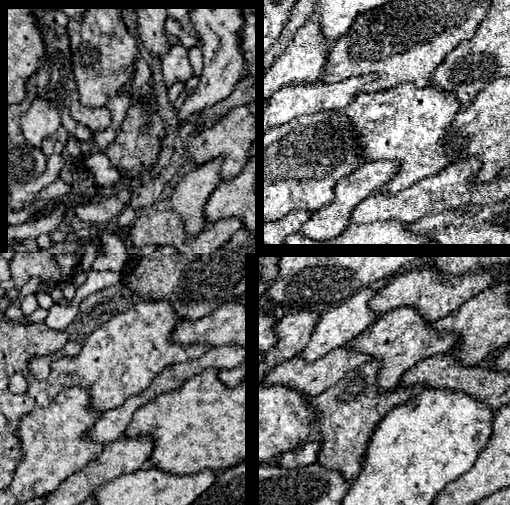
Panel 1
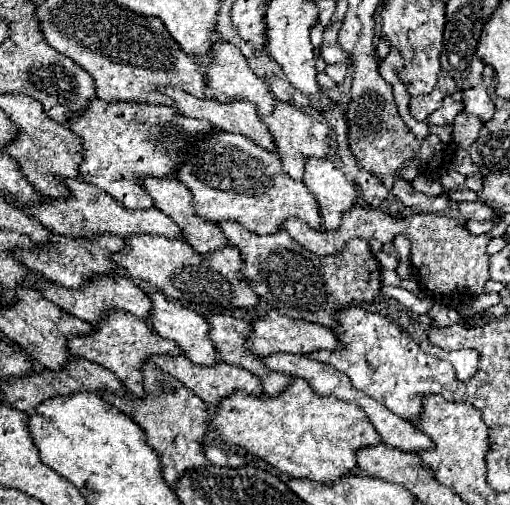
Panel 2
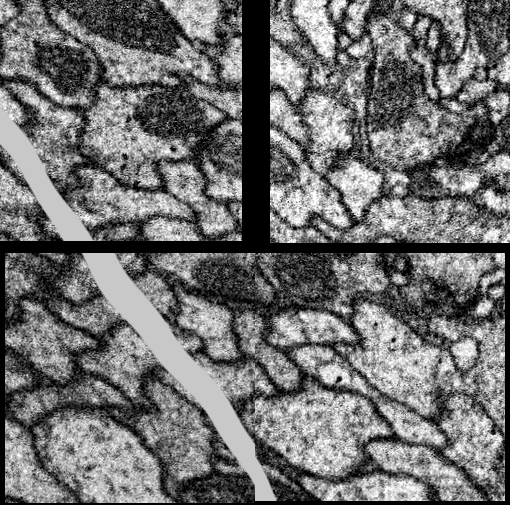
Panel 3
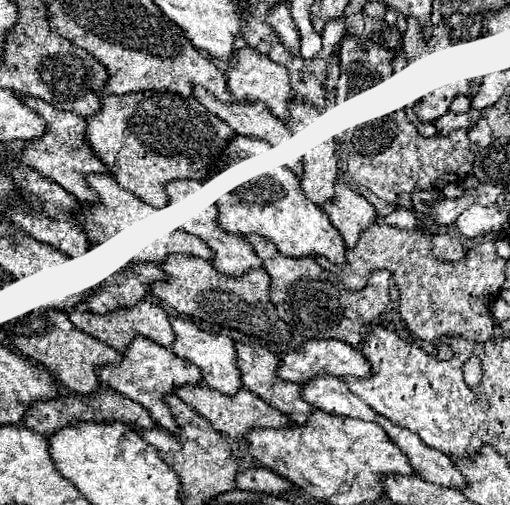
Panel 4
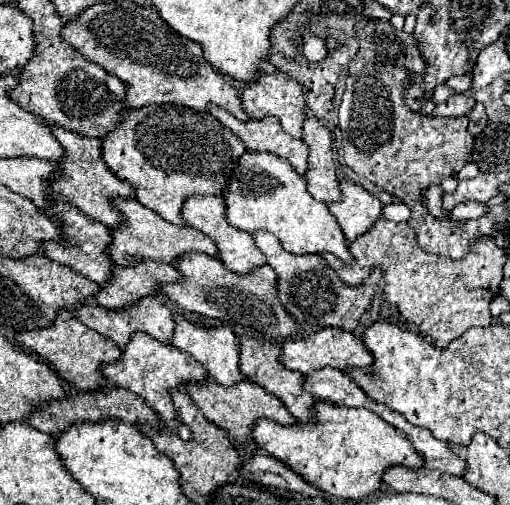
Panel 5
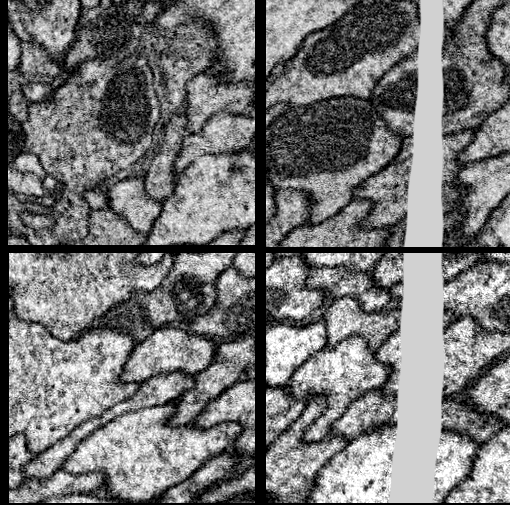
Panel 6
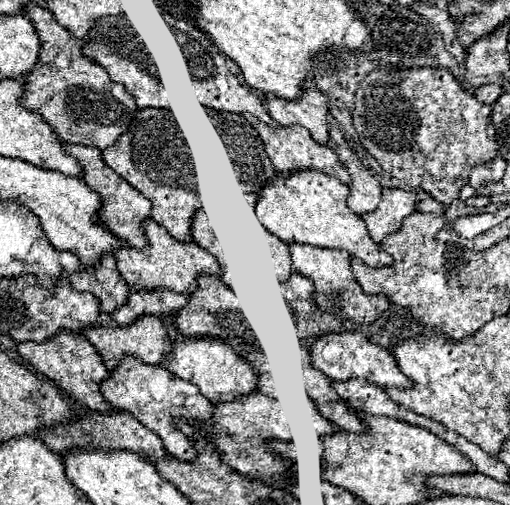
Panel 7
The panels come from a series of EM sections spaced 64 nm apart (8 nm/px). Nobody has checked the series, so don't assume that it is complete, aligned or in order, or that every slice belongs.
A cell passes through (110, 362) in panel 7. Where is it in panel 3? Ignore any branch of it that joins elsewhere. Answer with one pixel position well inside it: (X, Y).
(101, 313)

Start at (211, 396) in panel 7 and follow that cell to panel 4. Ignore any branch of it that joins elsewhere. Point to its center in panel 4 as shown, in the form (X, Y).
(214, 355)

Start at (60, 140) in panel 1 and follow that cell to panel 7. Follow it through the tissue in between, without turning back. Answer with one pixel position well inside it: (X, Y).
(503, 109)

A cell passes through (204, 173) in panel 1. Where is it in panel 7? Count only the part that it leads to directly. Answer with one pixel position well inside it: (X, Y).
(396, 204)

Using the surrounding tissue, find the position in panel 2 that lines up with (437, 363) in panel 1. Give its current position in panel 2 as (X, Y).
(75, 359)

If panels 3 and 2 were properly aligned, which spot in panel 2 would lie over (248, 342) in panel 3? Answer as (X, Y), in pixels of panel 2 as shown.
(233, 354)

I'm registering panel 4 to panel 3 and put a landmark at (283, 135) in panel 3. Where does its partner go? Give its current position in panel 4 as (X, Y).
(259, 142)

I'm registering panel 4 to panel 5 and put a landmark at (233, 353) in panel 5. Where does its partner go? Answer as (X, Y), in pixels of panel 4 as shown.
(240, 367)

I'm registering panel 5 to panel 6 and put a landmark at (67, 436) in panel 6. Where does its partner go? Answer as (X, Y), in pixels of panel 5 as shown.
(433, 440)

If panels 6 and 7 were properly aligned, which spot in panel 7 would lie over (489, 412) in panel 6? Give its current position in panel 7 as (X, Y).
(41, 417)

